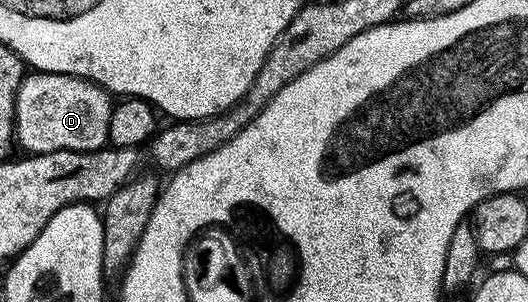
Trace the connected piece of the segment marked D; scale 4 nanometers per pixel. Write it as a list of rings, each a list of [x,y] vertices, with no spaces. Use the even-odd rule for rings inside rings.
[[[33,71],[26,74],[17,90],[16,146],[30,155],[46,155],[52,151],[99,151],[109,143],[113,105],[110,92],[89,79]]]

